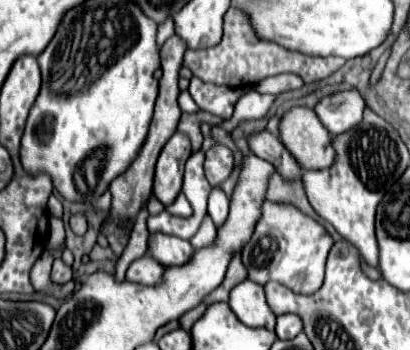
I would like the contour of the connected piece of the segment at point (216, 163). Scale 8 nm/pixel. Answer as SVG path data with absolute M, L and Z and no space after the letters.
M213 146L205 152L205 176L209 180L209 184L217 186L219 182L223 182L231 170L233 170L233 152L227 146Z

